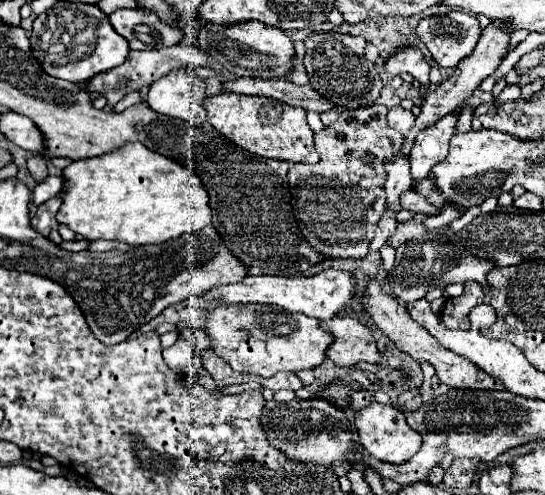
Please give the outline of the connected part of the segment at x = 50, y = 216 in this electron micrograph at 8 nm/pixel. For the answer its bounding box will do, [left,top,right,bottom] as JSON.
[32,193,60,237]

